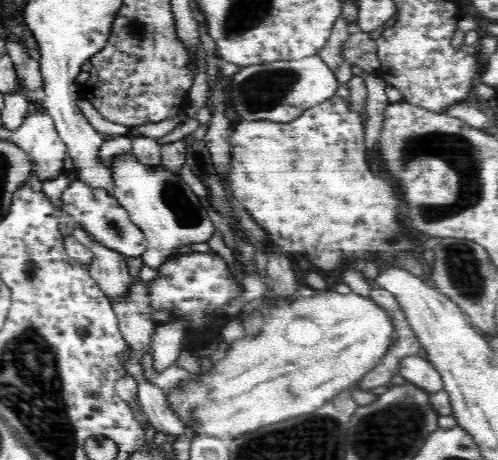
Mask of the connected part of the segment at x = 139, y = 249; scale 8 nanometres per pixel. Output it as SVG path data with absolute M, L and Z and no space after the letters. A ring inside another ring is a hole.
M80 180L74 181L64 190L61 196L61 210L67 212L72 220L83 228L96 243L110 248L124 257L141 257L148 250L148 242L142 229L130 220L128 211L104 188L91 188Z

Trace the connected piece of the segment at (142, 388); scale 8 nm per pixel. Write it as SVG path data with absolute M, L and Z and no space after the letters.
M131 350L130 356L131 358L126 360L126 375L136 378L136 383L138 383L137 400L143 413L157 432L166 434L167 440L170 440L172 436L178 439L183 437L186 426L170 410L169 404L165 400L164 390L146 379L140 364L141 355L136 350Z

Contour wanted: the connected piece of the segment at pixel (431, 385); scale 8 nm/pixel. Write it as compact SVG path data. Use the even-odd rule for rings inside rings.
M417 354L402 360L399 374L406 379L406 382L416 385L421 391L429 394L434 395L444 389L441 374L435 369L435 366L432 366L427 359L418 357Z

